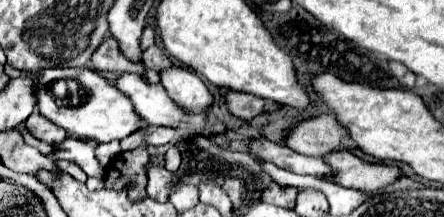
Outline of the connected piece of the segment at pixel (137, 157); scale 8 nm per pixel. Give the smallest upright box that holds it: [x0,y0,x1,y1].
[106,146,150,200]

